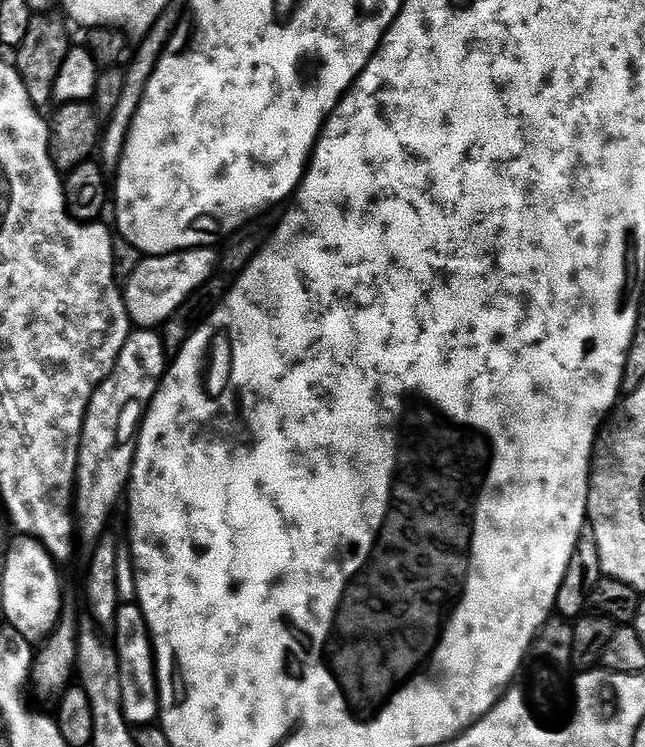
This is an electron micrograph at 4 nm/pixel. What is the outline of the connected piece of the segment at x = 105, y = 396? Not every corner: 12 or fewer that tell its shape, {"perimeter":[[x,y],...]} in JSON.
{"perimeter":[[129,332],[90,398],[74,493],[95,545],[129,491],[140,425],[168,371],[163,335]]}

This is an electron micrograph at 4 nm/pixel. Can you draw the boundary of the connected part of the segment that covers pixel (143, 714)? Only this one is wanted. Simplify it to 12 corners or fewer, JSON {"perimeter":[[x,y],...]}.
{"perimeter":[[121,603],[114,647],[122,711],[133,726],[160,715],[156,654],[139,603]]}

